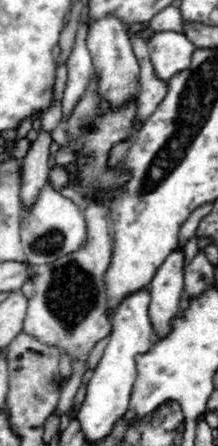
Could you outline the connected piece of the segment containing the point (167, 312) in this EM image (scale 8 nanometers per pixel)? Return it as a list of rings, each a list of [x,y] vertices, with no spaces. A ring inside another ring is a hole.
[[[175,250],[167,256],[163,266],[157,270],[151,282],[151,304],[149,318],[157,338],[171,332],[171,320],[179,312],[181,294],[183,294],[183,252]]]

